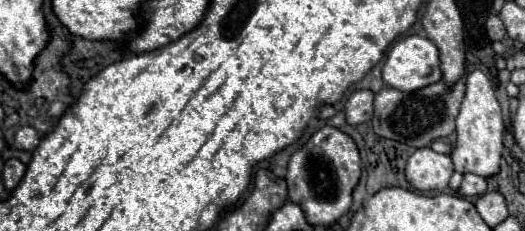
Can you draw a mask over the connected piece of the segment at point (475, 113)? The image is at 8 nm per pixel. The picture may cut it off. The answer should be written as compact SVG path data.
M478 69L472 71L466 79L466 95L460 105L460 113L456 117L456 133L458 141L452 151L452 161L458 173L474 173L480 177L492 177L500 173L500 161L504 151L502 145L504 117L490 77Z

